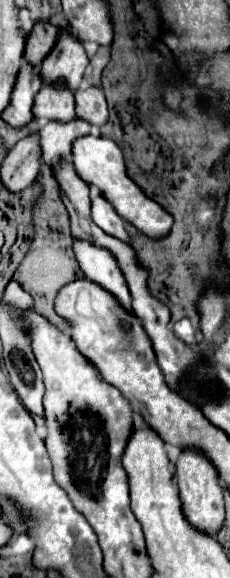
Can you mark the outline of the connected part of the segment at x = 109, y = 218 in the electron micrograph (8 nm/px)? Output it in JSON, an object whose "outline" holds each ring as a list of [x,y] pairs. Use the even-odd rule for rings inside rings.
{"outline":[[[93,190],[93,200],[91,200],[93,208],[91,208],[91,216],[93,216],[93,222],[103,230],[107,232],[109,236],[113,238],[119,238],[121,242],[125,244],[131,244],[131,236],[127,234],[127,230],[123,228],[125,222],[117,216],[117,212],[113,208],[109,208],[107,200],[97,192]]]}

